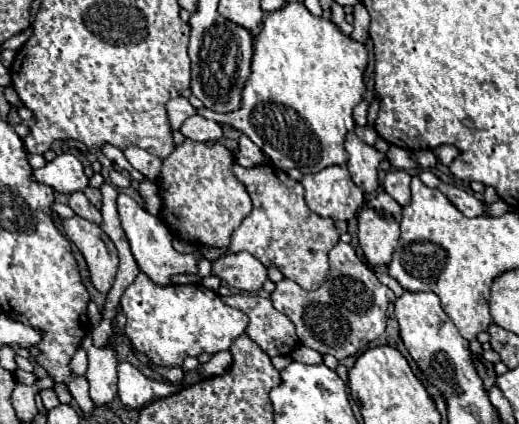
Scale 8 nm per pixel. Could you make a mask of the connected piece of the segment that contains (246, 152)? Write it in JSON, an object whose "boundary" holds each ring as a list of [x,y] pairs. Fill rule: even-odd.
{"boundary":[[[241,134],[239,138],[239,152],[237,152],[237,162],[245,168],[251,168],[251,166],[259,166],[265,162],[265,156],[263,152],[251,142],[251,138],[247,134]]]}

